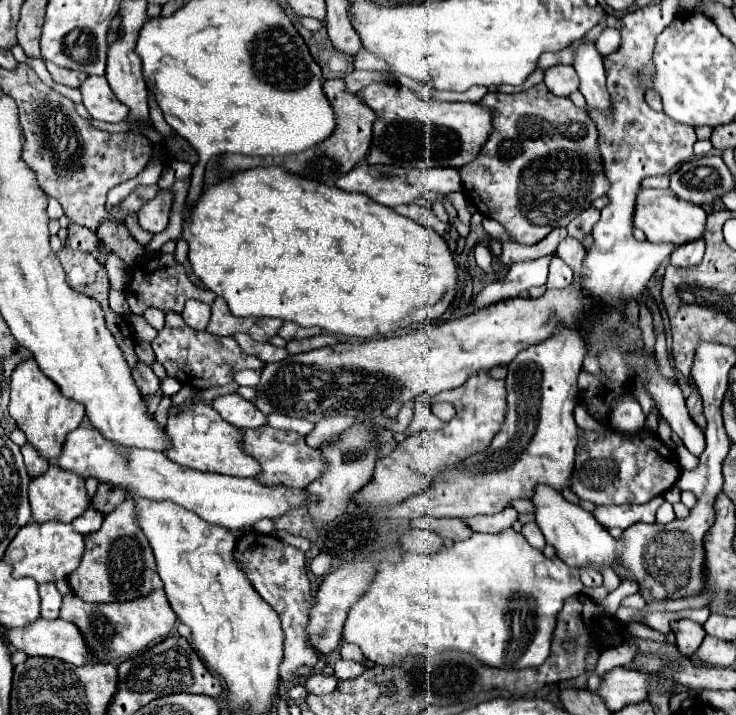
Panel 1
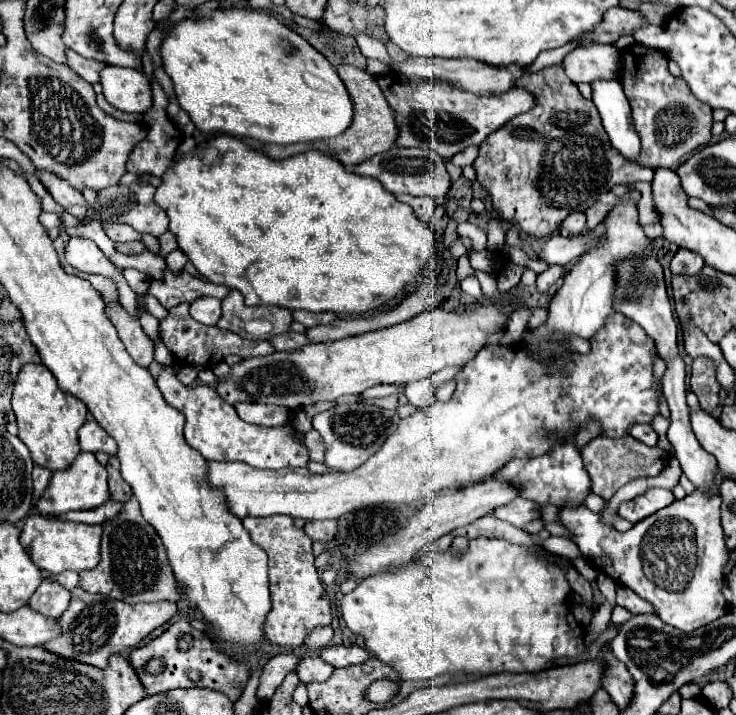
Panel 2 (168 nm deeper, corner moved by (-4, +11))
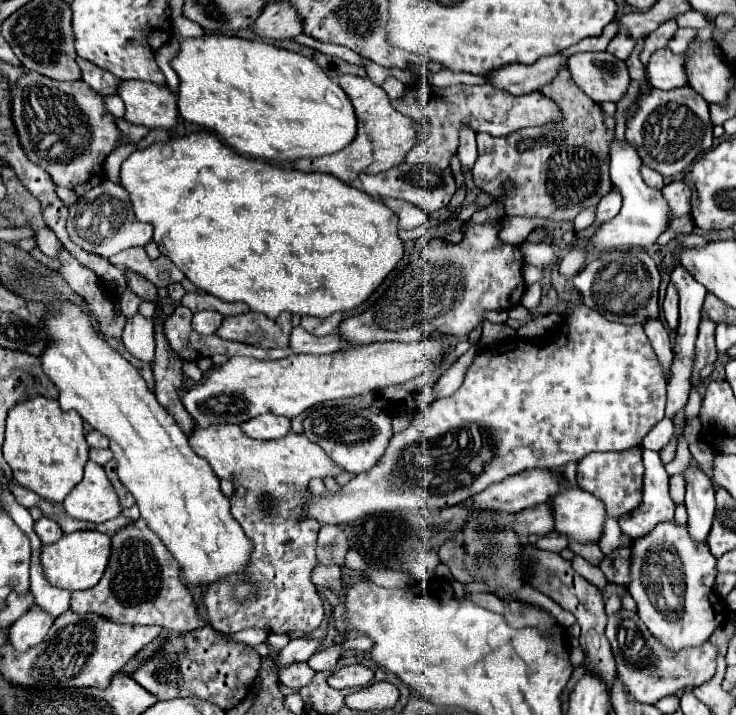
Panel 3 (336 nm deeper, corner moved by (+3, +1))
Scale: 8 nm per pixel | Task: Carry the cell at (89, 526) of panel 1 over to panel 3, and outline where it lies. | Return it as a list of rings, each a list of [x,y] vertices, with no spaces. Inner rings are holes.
[[[39,519],[35,521],[35,533],[39,535],[41,543],[55,543],[61,537],[61,527],[53,519]]]

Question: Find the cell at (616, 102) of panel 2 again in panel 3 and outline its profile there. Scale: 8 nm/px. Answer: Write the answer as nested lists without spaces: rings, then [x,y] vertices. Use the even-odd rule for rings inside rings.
[[[613,137],[609,143],[609,157],[611,157],[611,181],[615,189],[623,195],[623,207],[617,217],[603,223],[595,235],[589,239],[589,249],[595,253],[611,251],[611,249],[625,249],[625,247],[651,247],[657,237],[669,227],[667,223],[667,203],[663,195],[651,187],[645,185],[641,179],[641,157],[637,155],[637,149],[625,141],[619,141]]]

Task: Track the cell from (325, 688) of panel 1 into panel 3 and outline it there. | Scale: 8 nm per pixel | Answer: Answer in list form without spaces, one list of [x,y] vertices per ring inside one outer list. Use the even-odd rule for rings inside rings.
[[[295,663],[295,665],[289,665],[279,671],[281,683],[293,691],[299,691],[301,687],[309,685],[313,675],[315,675],[315,671],[307,663]]]

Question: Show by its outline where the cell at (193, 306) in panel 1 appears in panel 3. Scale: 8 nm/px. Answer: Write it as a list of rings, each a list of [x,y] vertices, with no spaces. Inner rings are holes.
[[[201,311],[193,315],[193,329],[201,335],[211,335],[219,329],[223,315],[217,311]]]

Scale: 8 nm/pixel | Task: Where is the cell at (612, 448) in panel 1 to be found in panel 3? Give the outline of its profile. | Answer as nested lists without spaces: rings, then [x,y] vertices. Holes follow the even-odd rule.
[[[633,447],[619,453],[589,453],[585,459],[579,461],[577,467],[577,483],[581,489],[589,491],[597,499],[603,501],[607,515],[619,519],[641,503],[641,485],[643,485],[643,461],[641,461],[641,447]]]

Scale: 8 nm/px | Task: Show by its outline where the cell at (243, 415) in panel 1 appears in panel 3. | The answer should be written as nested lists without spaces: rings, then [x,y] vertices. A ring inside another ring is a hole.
[[[273,413],[253,417],[241,425],[243,433],[253,439],[279,439],[289,433],[289,419]]]

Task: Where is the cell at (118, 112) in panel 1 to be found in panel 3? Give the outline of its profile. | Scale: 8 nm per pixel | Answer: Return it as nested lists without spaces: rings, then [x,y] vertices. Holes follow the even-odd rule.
[[[119,81],[117,95],[125,103],[125,121],[163,129],[177,125],[177,95],[167,87],[157,87],[147,81]]]

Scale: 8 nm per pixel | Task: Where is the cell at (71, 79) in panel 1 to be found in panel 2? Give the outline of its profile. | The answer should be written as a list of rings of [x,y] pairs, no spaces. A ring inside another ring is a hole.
[[[68,49],[66,55],[68,55],[68,67],[74,69],[76,73],[80,73],[80,77],[84,77],[88,83],[98,83],[100,81],[100,71],[106,67],[106,63],[96,61],[96,59],[80,57],[72,49]]]

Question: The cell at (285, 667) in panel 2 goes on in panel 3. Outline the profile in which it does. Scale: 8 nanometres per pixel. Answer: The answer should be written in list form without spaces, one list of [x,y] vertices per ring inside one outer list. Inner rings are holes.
[[[299,637],[299,639],[291,639],[289,645],[277,655],[275,659],[275,667],[289,667],[291,663],[301,663],[307,661],[317,649],[321,647],[321,643],[317,639],[309,639],[309,637]]]

